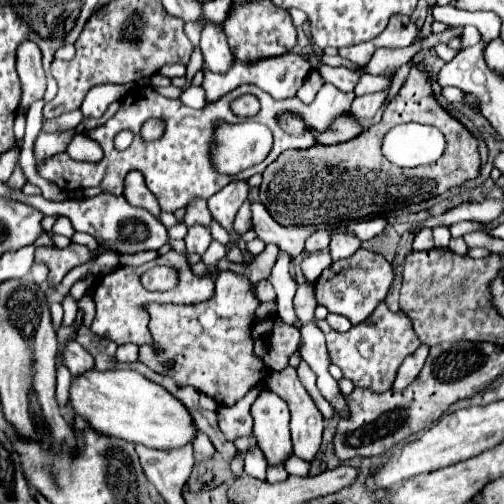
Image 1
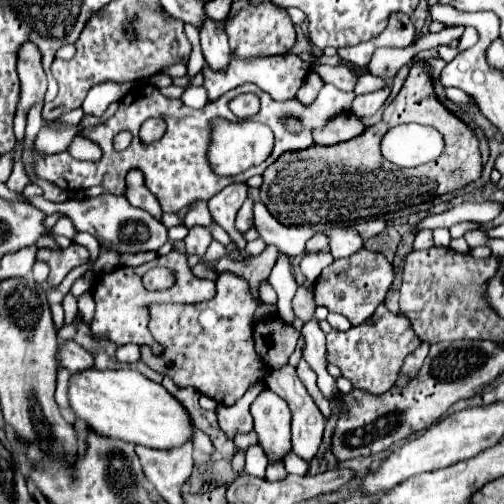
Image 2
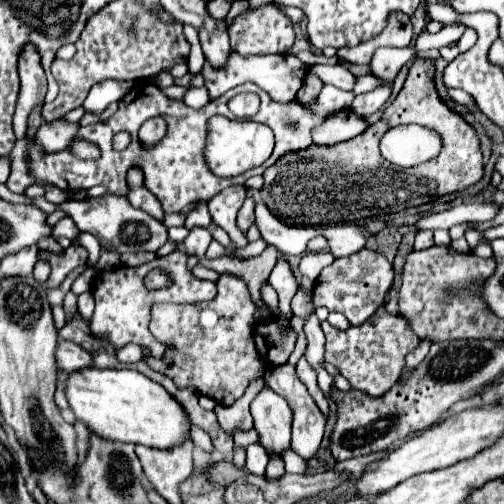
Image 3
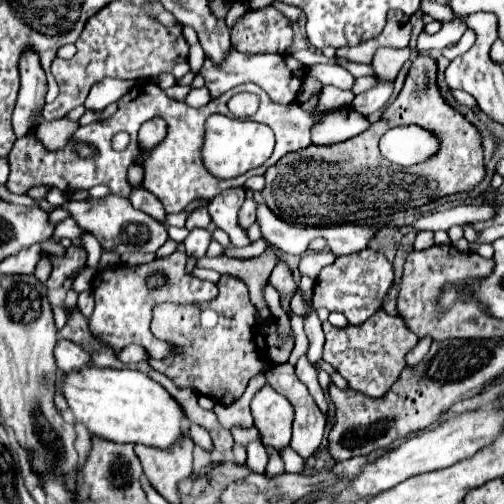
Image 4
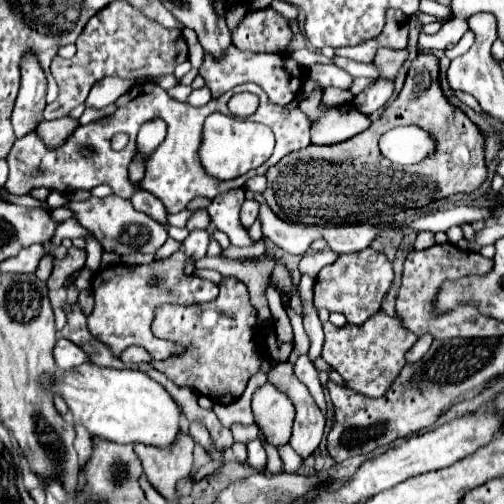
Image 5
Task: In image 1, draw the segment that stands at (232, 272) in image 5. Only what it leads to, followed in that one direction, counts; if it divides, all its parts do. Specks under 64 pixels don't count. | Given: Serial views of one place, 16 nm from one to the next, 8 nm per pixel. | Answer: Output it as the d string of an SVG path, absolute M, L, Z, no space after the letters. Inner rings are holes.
M268 244L268 246L264 248L264 252L258 254L258 256L254 256L254 260L252 260L248 266L244 266L242 262L240 262L240 264L232 264L232 262L228 262L228 260L224 258L224 260L218 264L218 268L220 268L220 270L224 270L224 268L236 270L236 272L248 276L248 280L250 280L252 286L254 286L258 280L270 276L270 270L272 270L272 266L274 266L274 262L276 262L276 256L278 256L278 246L276 246L276 244Z

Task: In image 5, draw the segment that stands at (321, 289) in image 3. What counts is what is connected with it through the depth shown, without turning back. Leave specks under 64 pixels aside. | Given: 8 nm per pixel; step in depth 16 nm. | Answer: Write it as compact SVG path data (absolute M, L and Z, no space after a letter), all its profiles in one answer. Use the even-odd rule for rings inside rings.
M364 248L354 254L344 254L334 264L320 270L314 286L314 308L342 312L350 324L364 324L372 314L380 310L382 298L386 296L392 278L392 264L382 252Z

